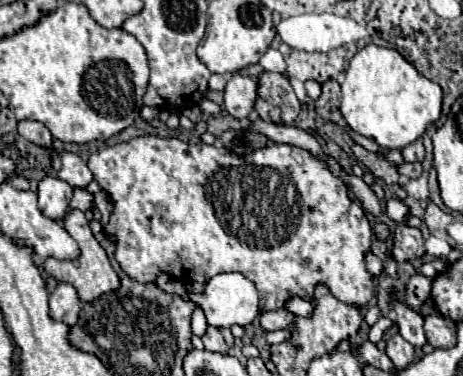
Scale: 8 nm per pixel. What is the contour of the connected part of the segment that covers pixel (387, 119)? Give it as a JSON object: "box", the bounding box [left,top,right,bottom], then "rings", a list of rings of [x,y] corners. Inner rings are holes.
{"box":[342,45,440,149],"rings":[[[366,45],[352,57],[344,73],[342,117],[356,133],[374,139],[384,149],[402,149],[416,141],[426,131],[426,125],[440,117],[440,107],[440,85],[422,77],[396,49]]]}

